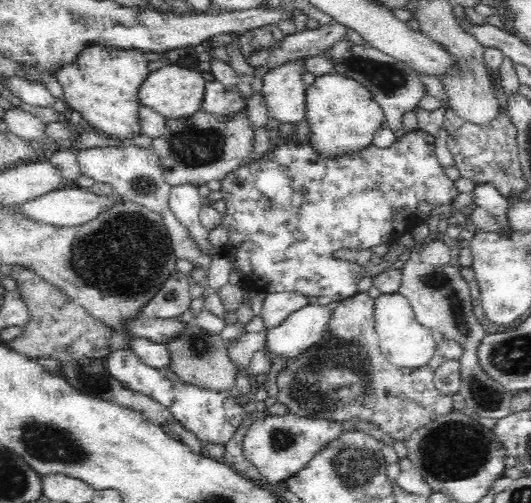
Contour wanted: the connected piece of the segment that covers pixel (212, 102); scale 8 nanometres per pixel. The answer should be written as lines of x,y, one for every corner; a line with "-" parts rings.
208,78
200,110
217,117
219,122
229,122
245,109
245,97
237,90
229,91
221,82

